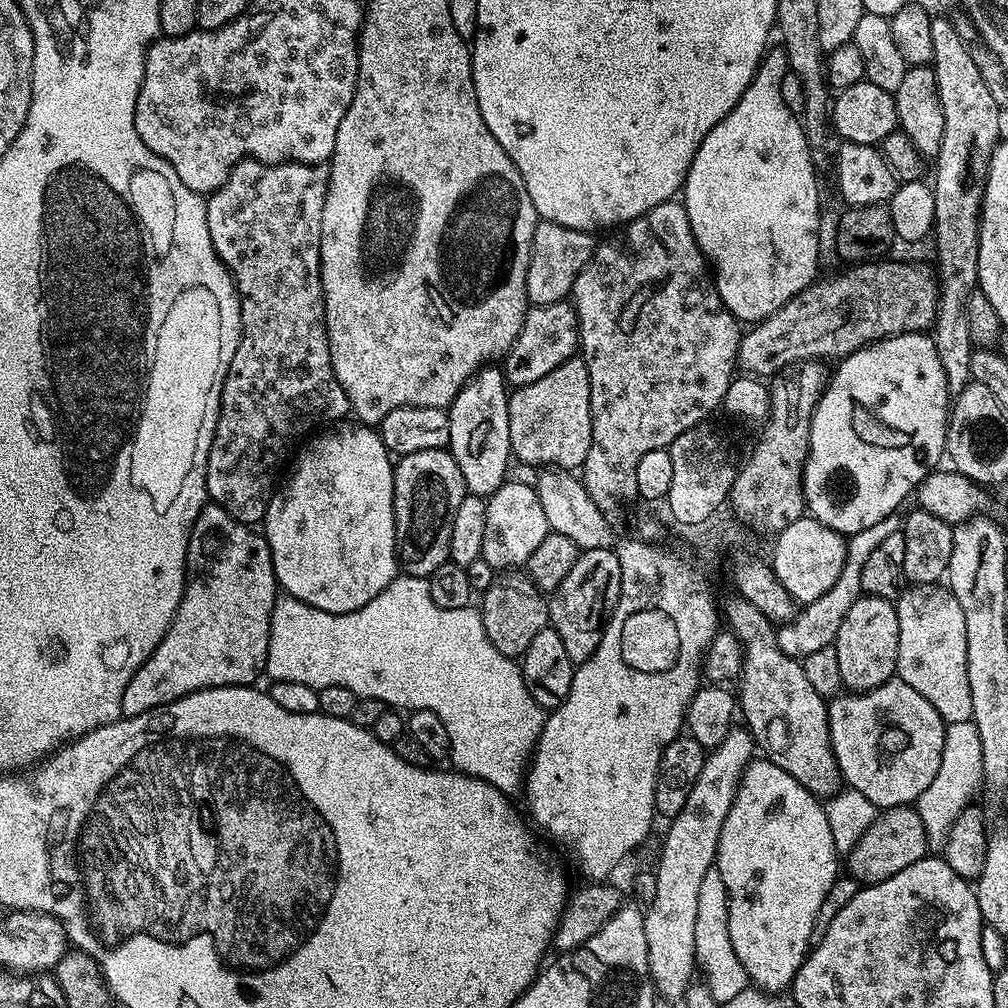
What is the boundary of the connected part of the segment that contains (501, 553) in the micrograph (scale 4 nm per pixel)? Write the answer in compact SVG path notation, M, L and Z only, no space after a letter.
M505 482L494 495L487 497L486 530L482 537L482 558L493 570L516 570L527 565L530 554L538 550L549 526L537 489L530 483Z

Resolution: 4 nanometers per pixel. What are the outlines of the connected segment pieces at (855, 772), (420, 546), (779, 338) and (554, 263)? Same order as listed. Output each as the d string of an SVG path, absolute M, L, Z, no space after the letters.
M893 678L882 686L871 688L869 692L840 694L827 701L828 729L832 739L832 749L840 767L843 783L866 794L877 809L897 808L911 805L920 796L922 790L930 786L935 774L938 774L942 758L942 746L945 744L946 723L938 710L924 700L913 687L899 678Z
M443 449L418 450L399 457L394 464L394 522L396 523L396 551L398 564L409 576L429 577L438 566L449 563L450 530L454 530L454 513L466 495L462 470L454 462L452 453Z
M892 260L889 264L880 264L884 262L860 262L857 268L852 268L849 272L844 272L841 276L836 276L833 280L817 279L815 282L803 288L800 293L794 298L790 298L790 302L786 302L774 314L770 314L766 319L753 323L752 328L743 333L740 338L740 345L738 346L738 354L736 355L737 365L747 375L757 378L767 378L772 376L775 372L780 372L783 368L799 366L805 362L824 362L827 361L827 356L836 356L835 358L843 358L852 352L857 352L866 344L873 344L875 340L884 340L887 336L900 336L903 332L922 332L927 333L931 329L932 324L936 320L936 307L938 306L938 298L940 297L940 289L938 287L937 277L934 275L933 269L919 268L916 264L899 264L898 261Z
M540 220L534 230L532 253L526 274L529 305L548 305L563 301L571 293L580 271L592 261L593 237L549 220Z

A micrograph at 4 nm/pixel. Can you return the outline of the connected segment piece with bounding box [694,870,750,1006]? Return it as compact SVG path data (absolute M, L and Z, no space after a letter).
M713 870L702 878L702 886L698 890L698 918L694 922L694 942L696 958L704 963L703 979L708 985L710 994L722 1005L730 998L737 997L750 981L738 954L734 954L734 946L730 942L730 926L728 925L728 891L722 882L720 873Z

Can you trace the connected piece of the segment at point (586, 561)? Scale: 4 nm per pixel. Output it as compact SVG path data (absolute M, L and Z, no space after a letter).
M612 548L586 549L577 555L570 574L550 594L550 626L562 638L562 646L566 646L573 665L584 664L598 650L598 642L602 642L604 628L616 608L621 582L622 570Z

